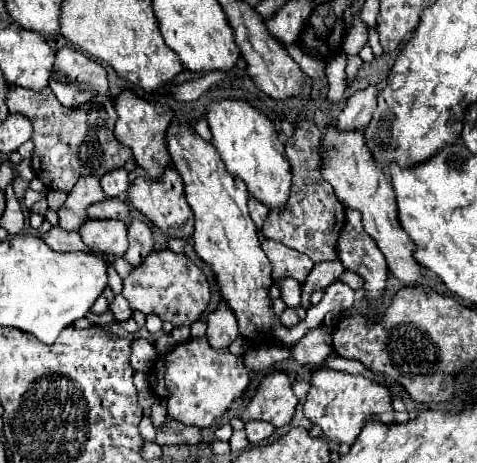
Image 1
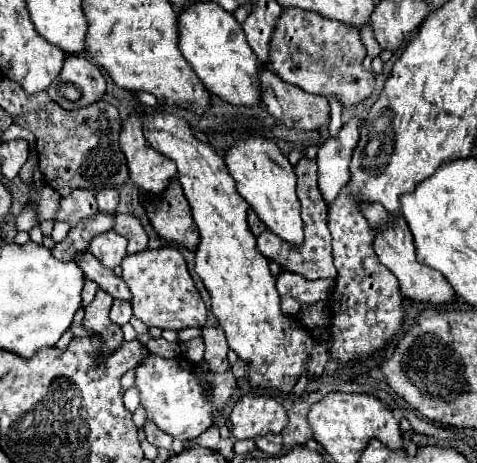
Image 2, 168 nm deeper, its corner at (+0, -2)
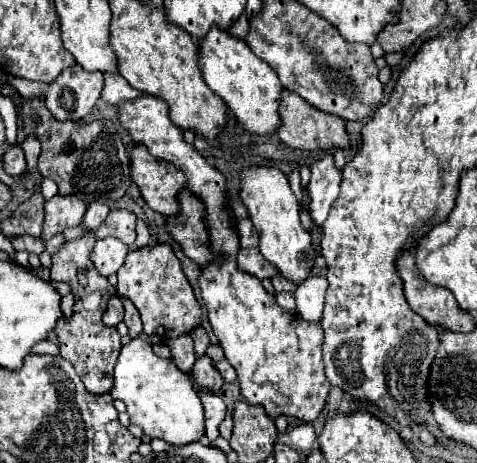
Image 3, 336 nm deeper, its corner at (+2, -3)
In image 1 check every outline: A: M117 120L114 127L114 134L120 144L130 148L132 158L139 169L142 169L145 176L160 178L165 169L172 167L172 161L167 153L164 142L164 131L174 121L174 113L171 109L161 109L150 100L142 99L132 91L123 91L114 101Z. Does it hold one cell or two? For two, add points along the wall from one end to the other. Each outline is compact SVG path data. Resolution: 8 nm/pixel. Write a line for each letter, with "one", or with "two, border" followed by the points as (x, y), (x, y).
A: one

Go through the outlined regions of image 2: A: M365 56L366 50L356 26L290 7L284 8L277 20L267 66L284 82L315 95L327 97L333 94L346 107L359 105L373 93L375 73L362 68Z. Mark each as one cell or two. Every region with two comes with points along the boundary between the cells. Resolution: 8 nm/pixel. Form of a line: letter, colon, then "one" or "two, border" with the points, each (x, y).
A: one

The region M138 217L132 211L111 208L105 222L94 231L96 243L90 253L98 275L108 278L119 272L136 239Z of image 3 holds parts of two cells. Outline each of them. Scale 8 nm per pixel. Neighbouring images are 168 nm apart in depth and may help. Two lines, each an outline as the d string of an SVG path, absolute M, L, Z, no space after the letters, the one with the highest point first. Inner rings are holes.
M111 208L105 222L94 231L96 240L114 237L126 246L132 247L136 239L136 221L138 217L132 211Z
M114 237L96 240L93 251L90 253L90 261L93 262L98 275L108 278L119 272L119 268L125 263L125 258L130 246Z

